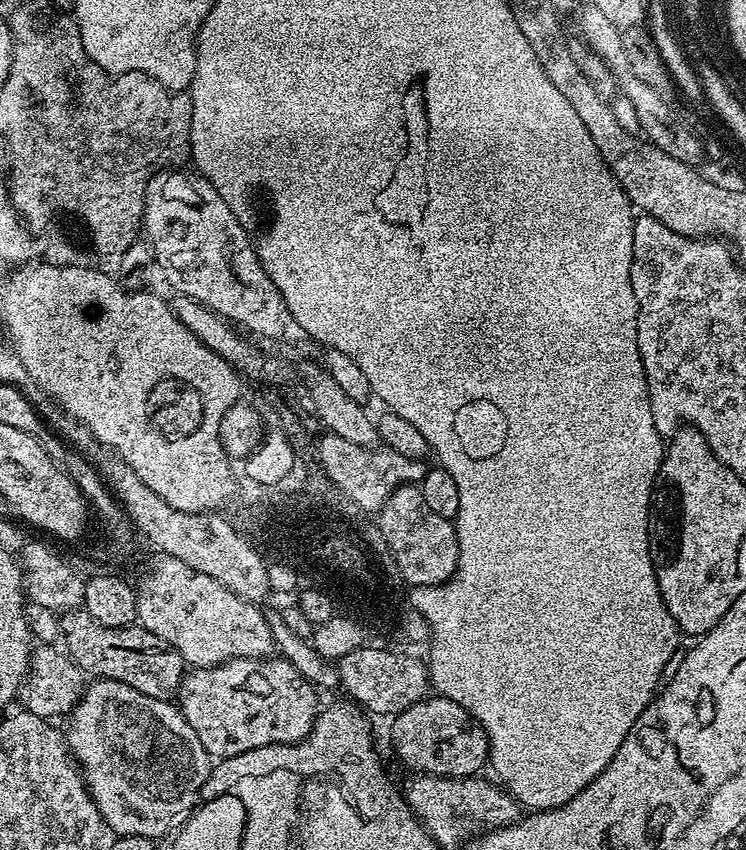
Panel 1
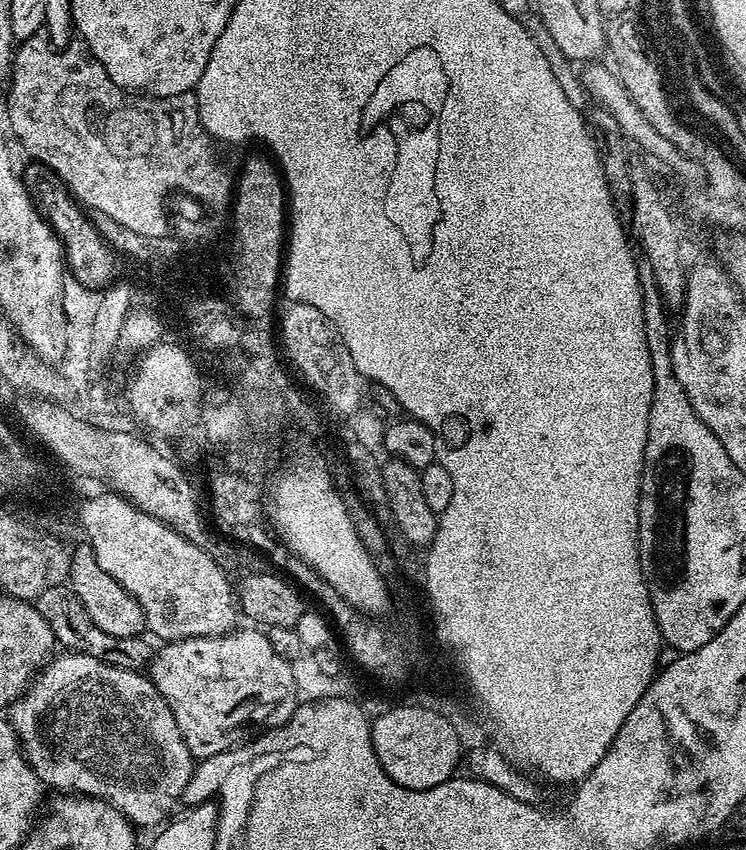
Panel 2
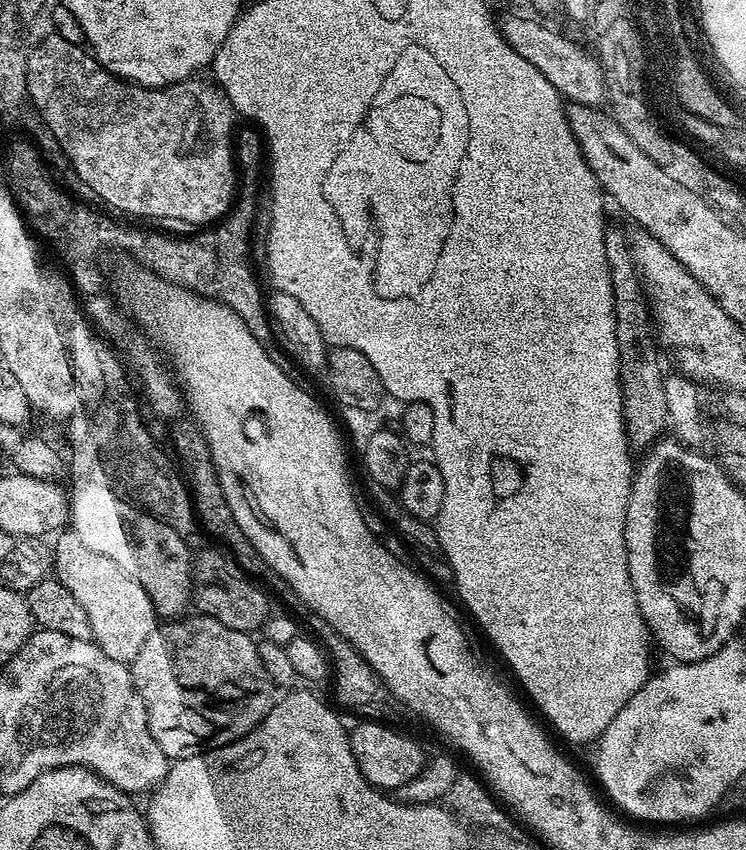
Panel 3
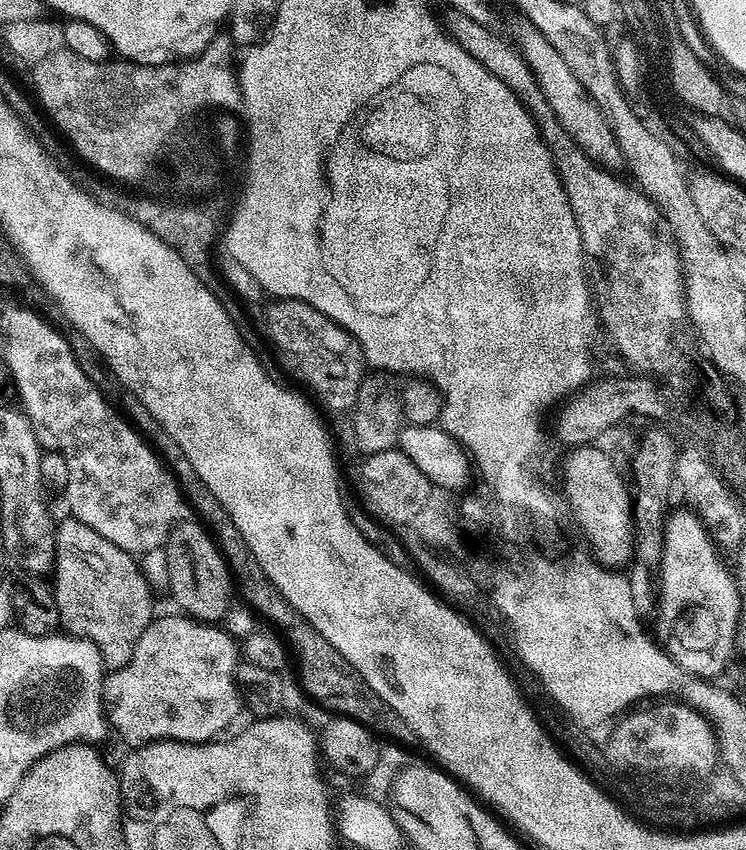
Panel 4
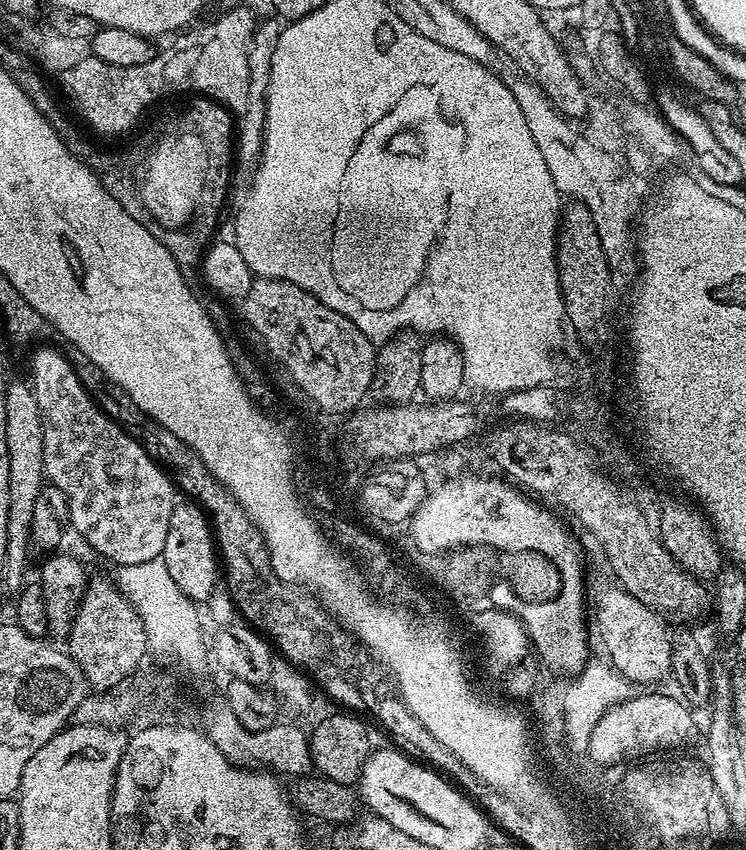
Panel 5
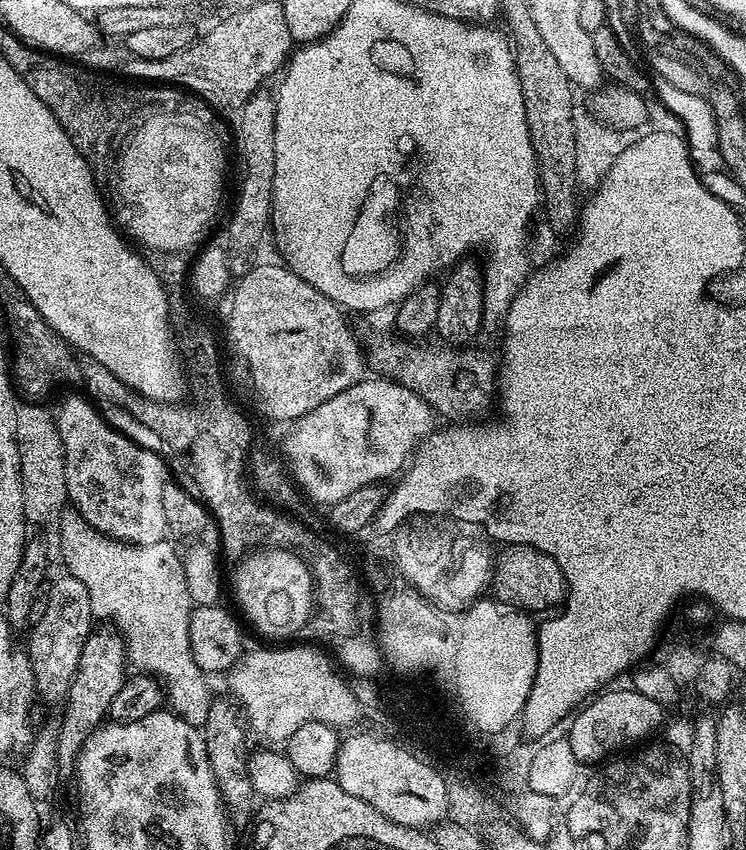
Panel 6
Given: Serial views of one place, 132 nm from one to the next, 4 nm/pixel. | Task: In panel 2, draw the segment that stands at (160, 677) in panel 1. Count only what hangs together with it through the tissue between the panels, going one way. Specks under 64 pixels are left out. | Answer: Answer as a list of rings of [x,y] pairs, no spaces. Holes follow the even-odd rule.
[[[67,583],[50,586],[50,590],[42,590],[42,594],[38,594],[34,605],[53,631],[55,643],[65,649],[93,656],[110,666],[133,670],[143,669],[154,655],[154,648],[144,641],[143,635],[114,638],[114,634],[106,634],[106,630],[94,626],[94,618],[86,614],[86,606],[82,606],[78,594],[74,594],[74,590]]]

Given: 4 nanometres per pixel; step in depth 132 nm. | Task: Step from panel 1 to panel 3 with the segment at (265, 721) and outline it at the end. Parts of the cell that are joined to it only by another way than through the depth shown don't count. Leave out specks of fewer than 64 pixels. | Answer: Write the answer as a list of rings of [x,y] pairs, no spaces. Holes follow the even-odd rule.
[[[192,614],[189,620],[172,618],[146,638],[138,658],[130,665],[132,681],[146,706],[150,734],[169,761],[190,758],[209,748],[221,748],[240,739],[259,724],[274,703],[274,685],[258,658],[257,641],[249,633],[230,630],[209,616]]]

